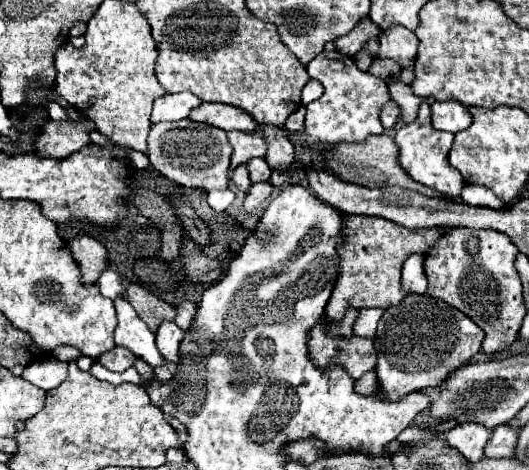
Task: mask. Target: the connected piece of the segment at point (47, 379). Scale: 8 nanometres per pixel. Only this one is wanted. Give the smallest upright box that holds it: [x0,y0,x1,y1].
[23,358,67,392]

